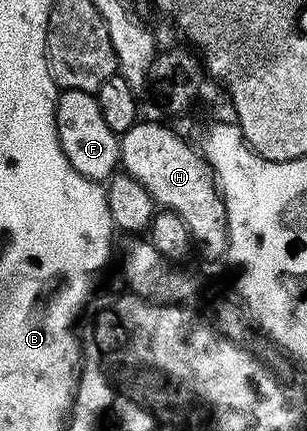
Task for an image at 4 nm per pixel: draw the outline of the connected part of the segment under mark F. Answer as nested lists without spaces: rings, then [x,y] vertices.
[[[65,90],[54,106],[54,125],[58,141],[68,162],[84,178],[99,182],[109,181],[120,164],[120,136],[104,122],[95,93],[84,90]]]

